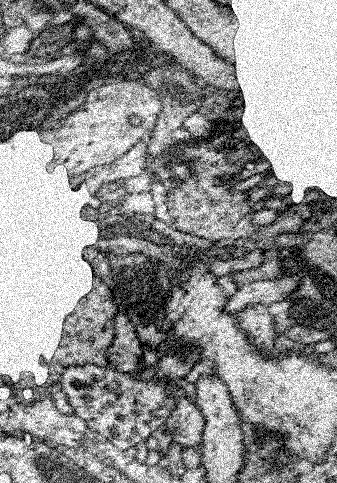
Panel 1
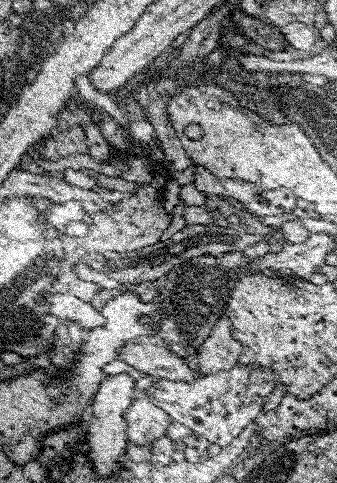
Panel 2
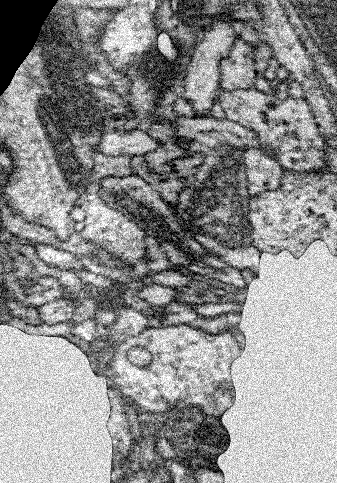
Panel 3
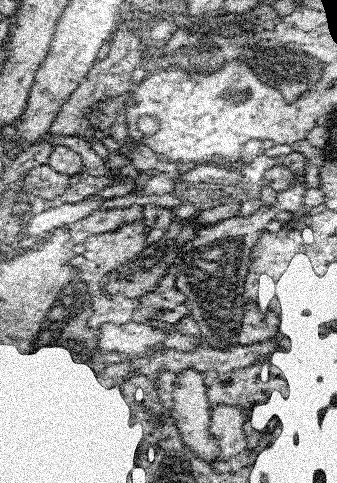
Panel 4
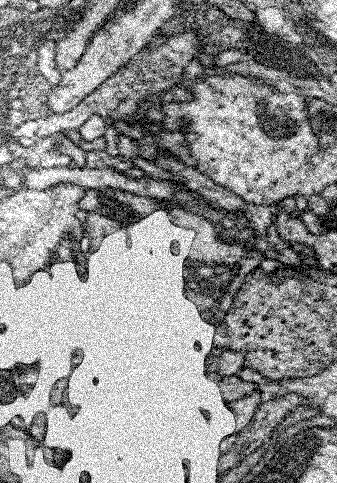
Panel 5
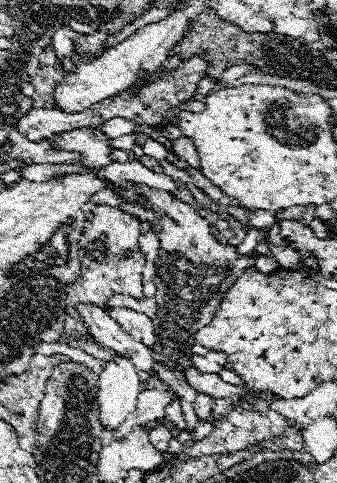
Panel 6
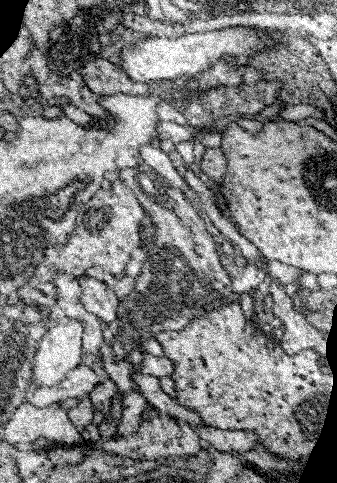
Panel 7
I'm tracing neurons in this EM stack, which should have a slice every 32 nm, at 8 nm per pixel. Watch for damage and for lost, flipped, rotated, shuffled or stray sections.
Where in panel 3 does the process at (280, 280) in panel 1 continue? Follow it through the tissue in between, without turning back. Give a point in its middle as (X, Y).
(113, 143)

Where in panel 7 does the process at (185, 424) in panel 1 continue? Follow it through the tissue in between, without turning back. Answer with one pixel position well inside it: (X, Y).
(29, 423)

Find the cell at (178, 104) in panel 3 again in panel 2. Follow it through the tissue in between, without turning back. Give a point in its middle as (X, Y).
(116, 367)

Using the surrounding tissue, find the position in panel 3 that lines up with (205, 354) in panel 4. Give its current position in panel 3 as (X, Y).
(212, 134)

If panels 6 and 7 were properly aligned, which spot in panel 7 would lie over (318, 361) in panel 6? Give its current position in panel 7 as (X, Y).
(251, 412)

